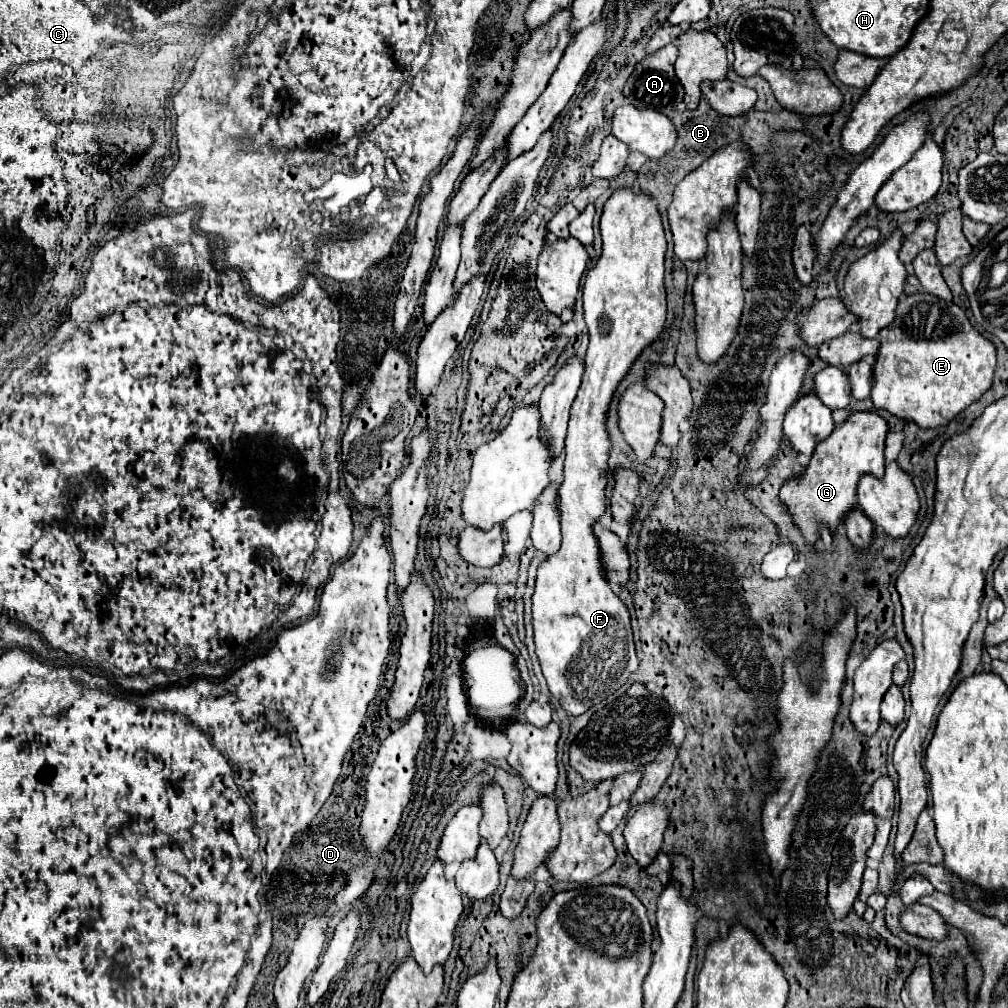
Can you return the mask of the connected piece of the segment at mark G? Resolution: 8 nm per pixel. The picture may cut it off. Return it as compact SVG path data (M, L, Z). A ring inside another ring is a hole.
M859 411L853 413L845 423L837 425L833 433L819 443L815 449L809 465L799 475L791 475L781 491L779 499L791 515L791 521L797 525L805 543L813 547L819 537L821 529L825 527L831 535L839 525L845 525L849 543L857 549L867 553L873 541L873 525L865 515L861 515L857 507L857 483L861 475L875 475L883 477L885 461L883 461L883 447L885 435L889 433L889 423L873 413L873 411Z

